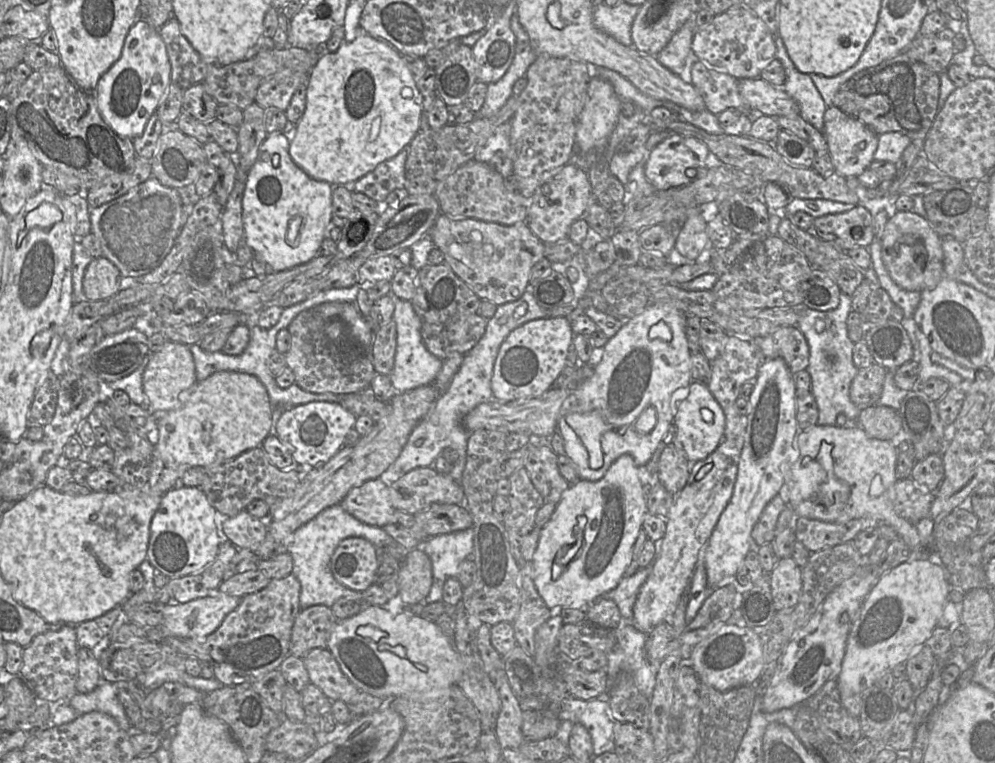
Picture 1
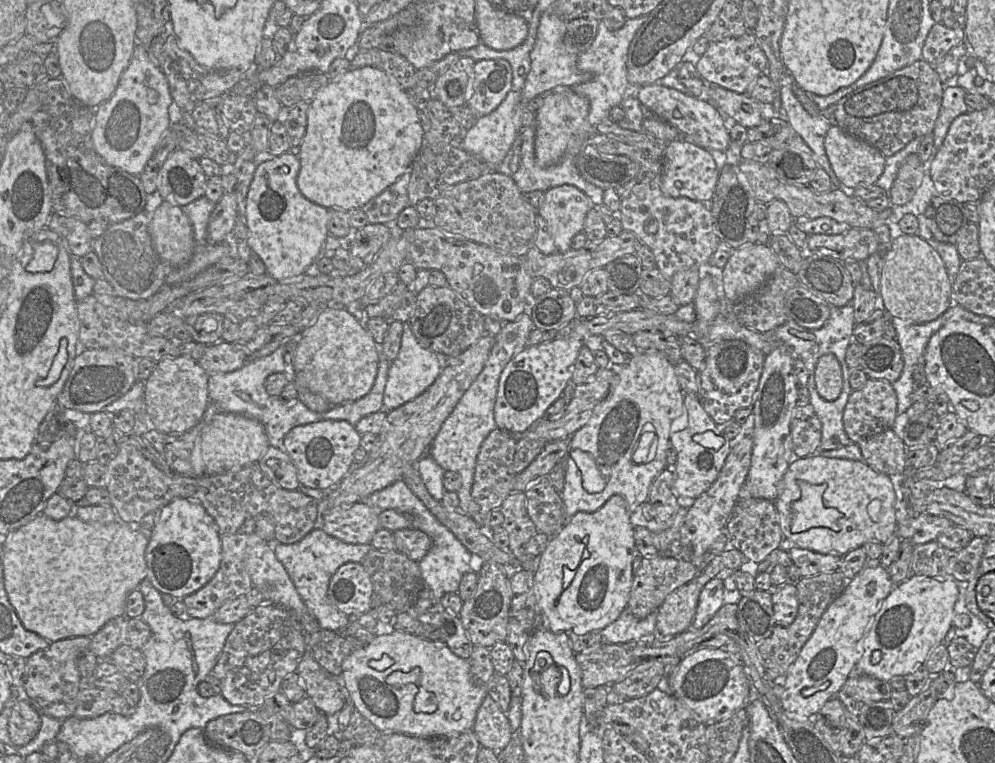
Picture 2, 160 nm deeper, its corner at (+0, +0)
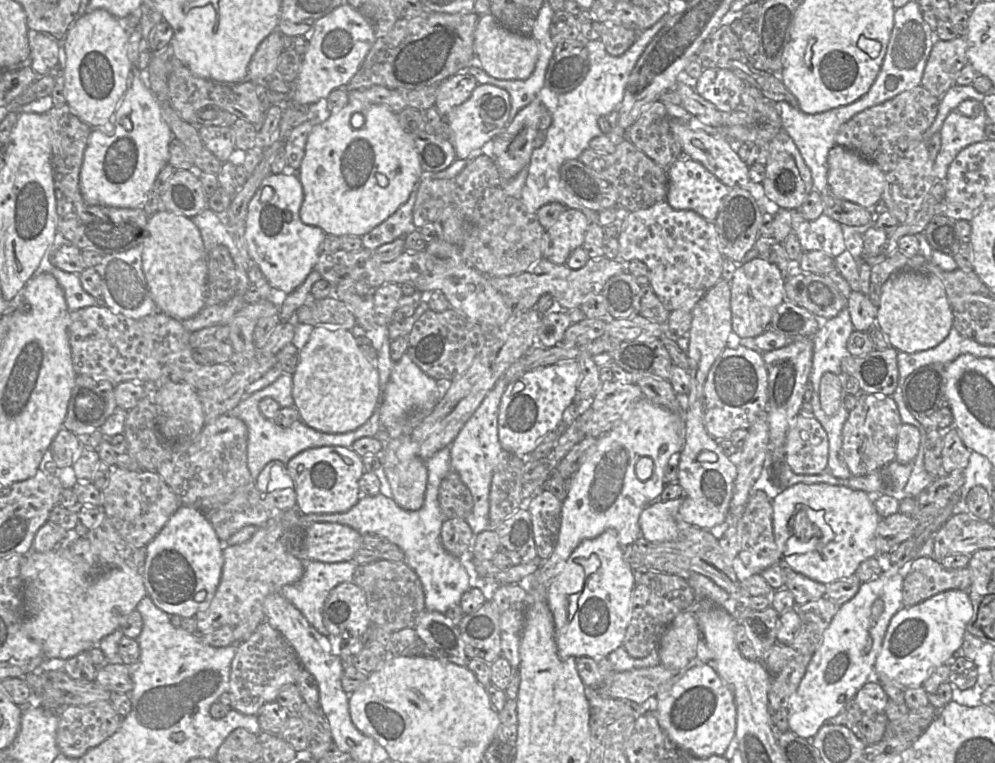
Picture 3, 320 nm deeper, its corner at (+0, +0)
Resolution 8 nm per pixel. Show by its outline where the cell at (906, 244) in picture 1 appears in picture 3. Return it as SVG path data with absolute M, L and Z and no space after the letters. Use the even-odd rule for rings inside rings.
M911 271L892 275L882 286L876 324L897 351L915 353L936 347L953 327L954 314L939 278Z

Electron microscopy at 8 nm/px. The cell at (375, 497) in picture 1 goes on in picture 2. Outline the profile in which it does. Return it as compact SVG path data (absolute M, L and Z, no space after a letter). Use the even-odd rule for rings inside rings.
M364 503L330 509L324 517L321 529L328 535L349 544L370 544L380 528L380 512Z

